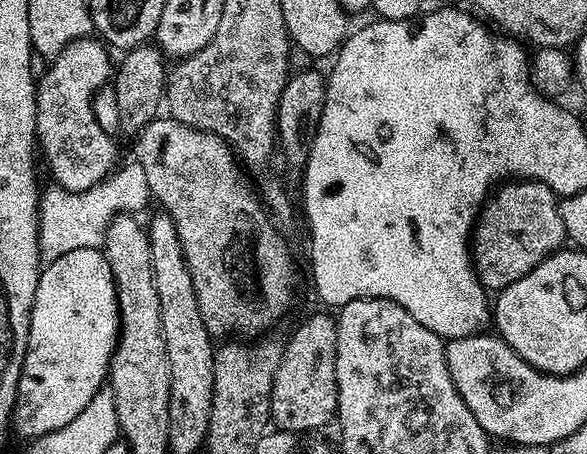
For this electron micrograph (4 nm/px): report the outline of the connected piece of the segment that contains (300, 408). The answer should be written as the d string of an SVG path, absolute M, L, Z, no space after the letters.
M315 312L299 324L285 348L283 366L271 395L271 419L276 429L287 434L311 432L336 419L339 411L337 384L337 328L334 315Z

